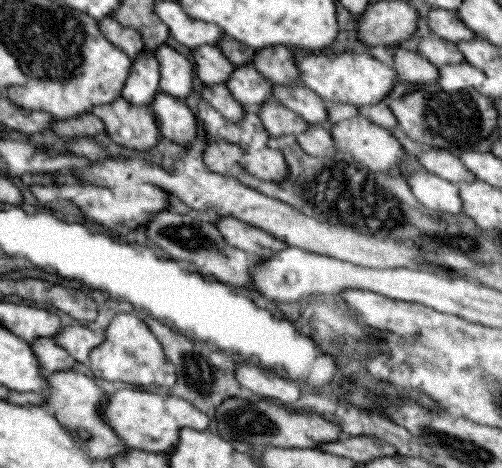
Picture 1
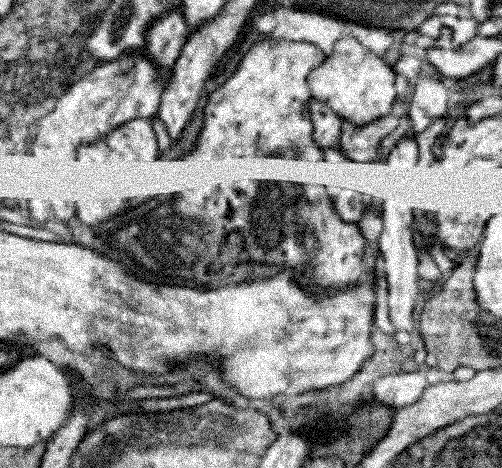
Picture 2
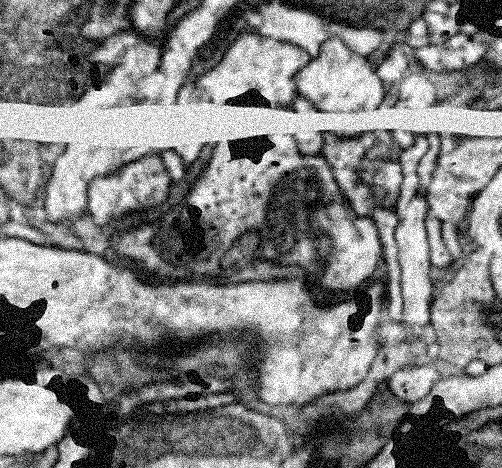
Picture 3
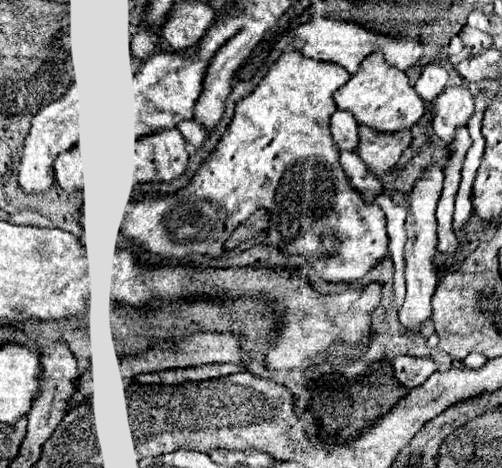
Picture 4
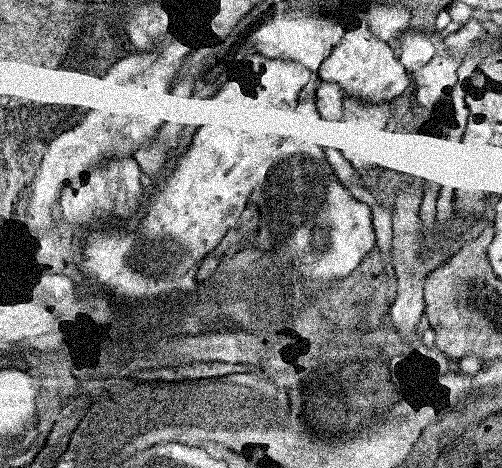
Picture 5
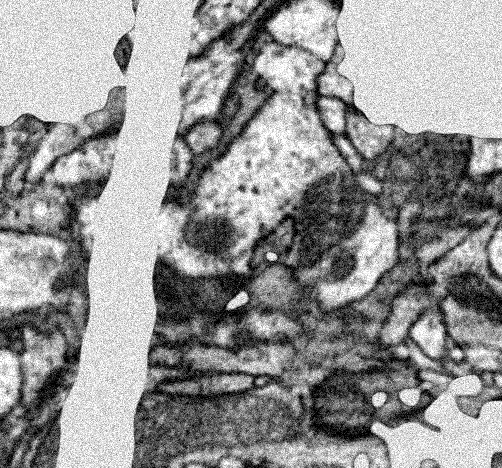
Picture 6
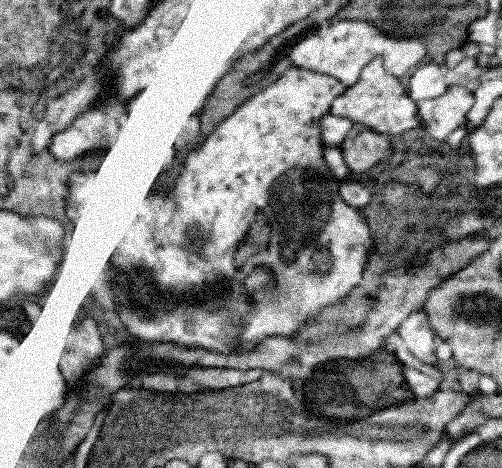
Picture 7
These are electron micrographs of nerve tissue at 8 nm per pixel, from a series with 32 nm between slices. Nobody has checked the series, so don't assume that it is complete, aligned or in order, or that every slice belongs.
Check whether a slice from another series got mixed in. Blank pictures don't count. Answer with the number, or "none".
1

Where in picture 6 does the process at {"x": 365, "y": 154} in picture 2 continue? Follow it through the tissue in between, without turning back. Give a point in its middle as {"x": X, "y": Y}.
{"x": 369, "y": 136}

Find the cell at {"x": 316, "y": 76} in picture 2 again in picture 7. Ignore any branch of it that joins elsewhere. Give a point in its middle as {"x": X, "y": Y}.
{"x": 376, "y": 99}

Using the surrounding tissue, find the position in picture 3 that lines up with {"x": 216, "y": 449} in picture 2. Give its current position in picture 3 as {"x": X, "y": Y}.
{"x": 228, "y": 456}

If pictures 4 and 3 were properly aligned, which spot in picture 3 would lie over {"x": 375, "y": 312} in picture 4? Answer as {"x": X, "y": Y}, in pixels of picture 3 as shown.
{"x": 372, "y": 325}

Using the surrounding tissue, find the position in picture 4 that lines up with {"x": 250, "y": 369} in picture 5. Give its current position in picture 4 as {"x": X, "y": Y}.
{"x": 253, "y": 369}

